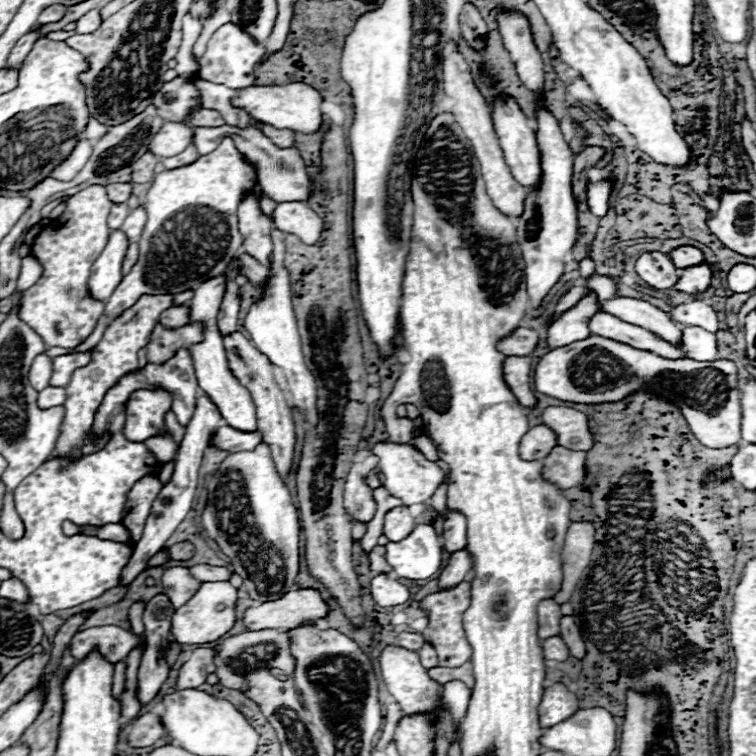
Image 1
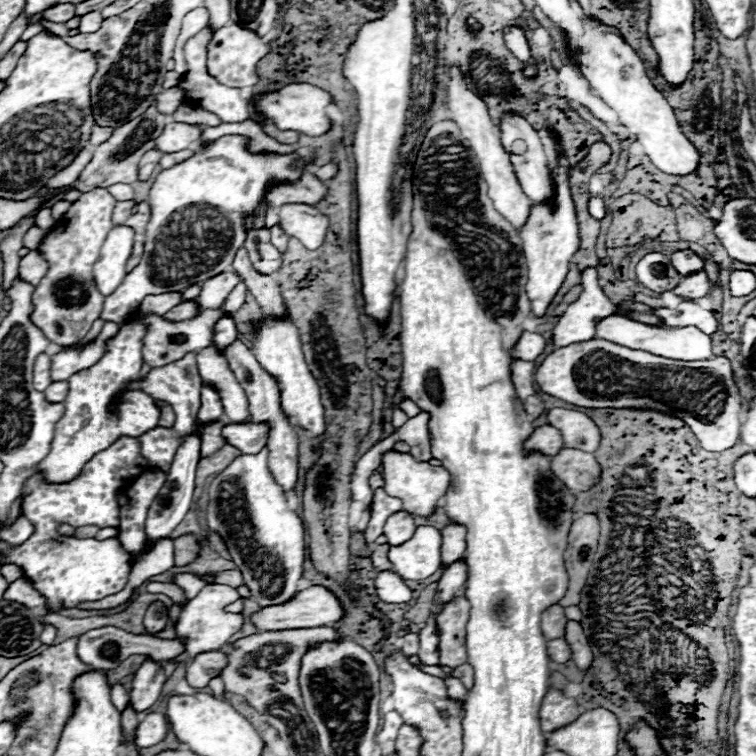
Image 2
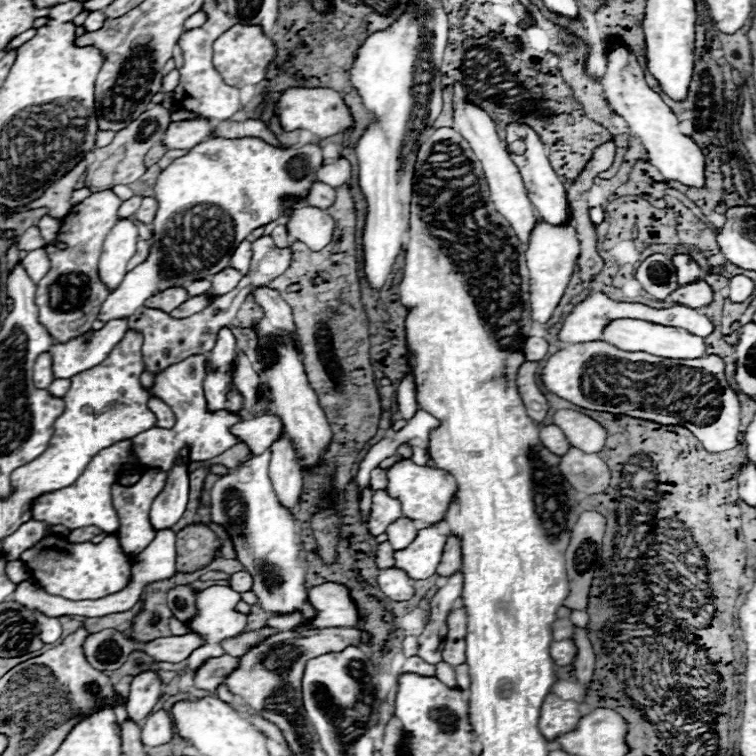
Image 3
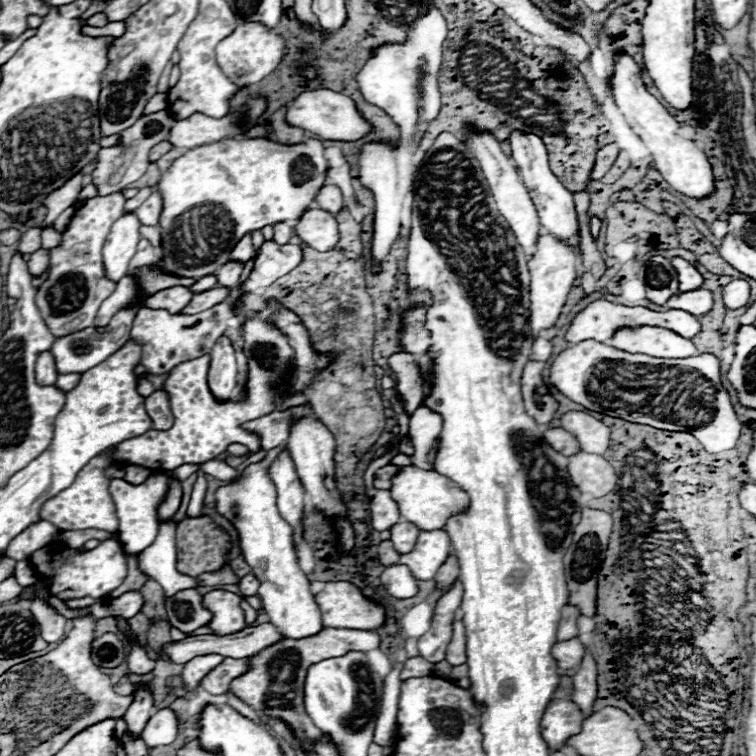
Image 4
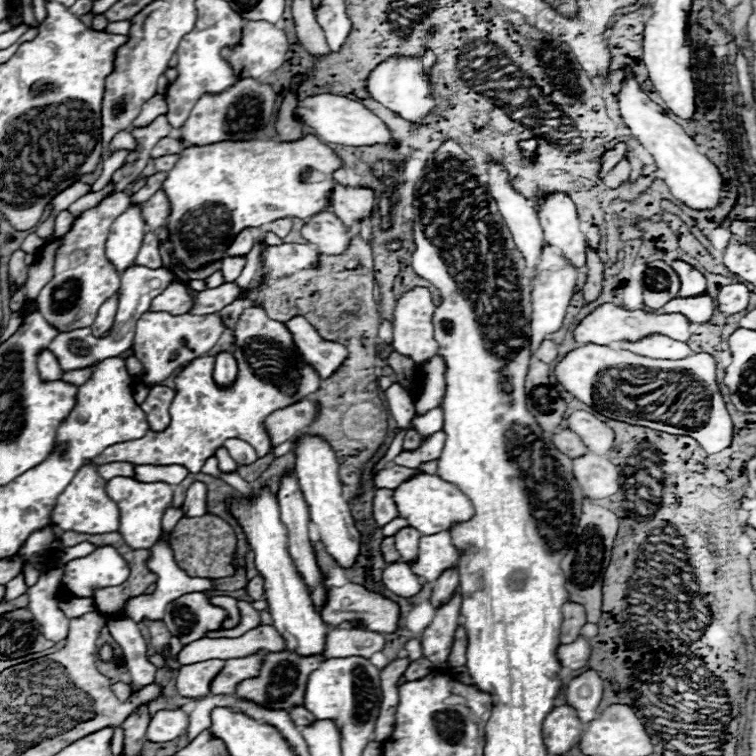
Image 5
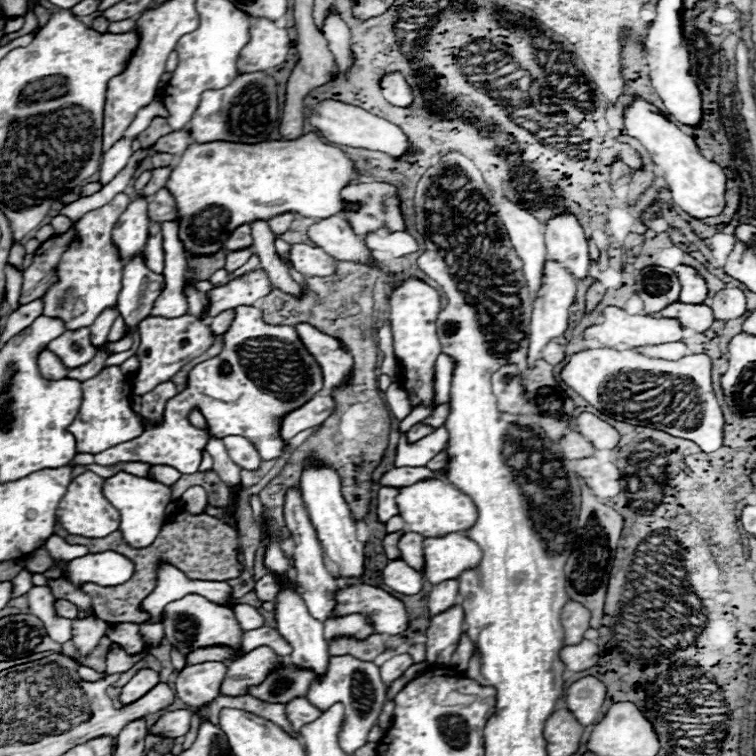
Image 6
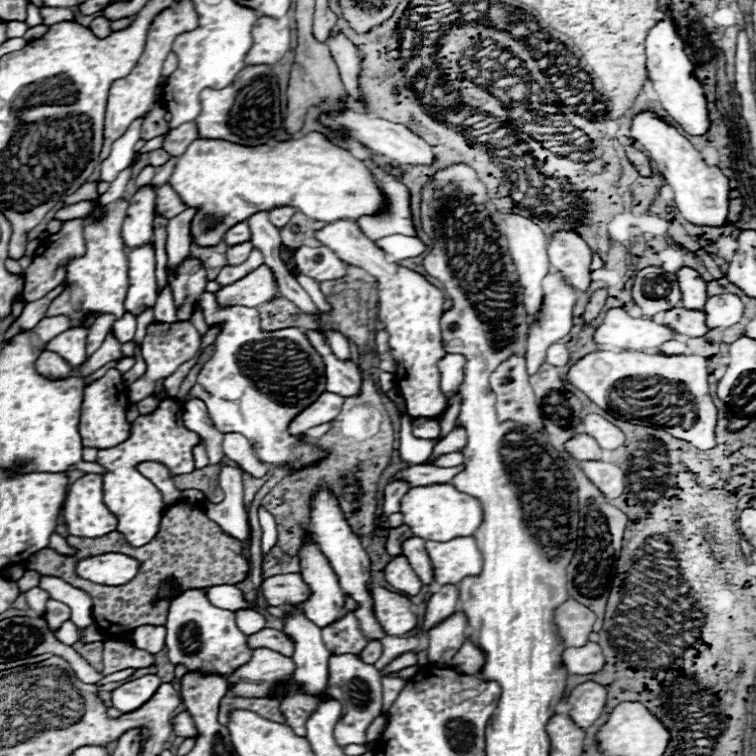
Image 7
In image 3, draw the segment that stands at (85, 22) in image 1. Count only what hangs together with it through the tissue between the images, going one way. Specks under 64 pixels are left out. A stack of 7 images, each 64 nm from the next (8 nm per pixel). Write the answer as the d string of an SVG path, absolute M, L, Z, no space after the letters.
M96 10L96 12L88 14L88 18L84 20L82 26L84 26L86 32L96 32L96 30L100 30L104 26L104 22L106 22L106 16L100 10Z

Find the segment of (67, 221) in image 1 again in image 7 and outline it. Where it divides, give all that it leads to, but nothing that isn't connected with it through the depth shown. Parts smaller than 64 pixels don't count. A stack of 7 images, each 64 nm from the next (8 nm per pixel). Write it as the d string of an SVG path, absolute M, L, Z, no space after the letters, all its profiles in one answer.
M120 198L104 208L106 216L100 222L94 222L94 218L86 218L84 222L84 240L86 240L86 252L80 258L70 260L66 264L66 282L60 296L56 296L46 316L76 316L82 318L84 314L94 312L110 312L116 318L124 314L124 298L128 290L128 260L124 254L124 244L120 240L120 224L124 220L128 208L128 200Z

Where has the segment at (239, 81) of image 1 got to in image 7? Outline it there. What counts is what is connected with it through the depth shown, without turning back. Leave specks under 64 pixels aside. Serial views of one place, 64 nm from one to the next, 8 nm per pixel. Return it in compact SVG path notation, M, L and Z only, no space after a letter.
M258 18L252 28L252 48L246 54L246 66L276 64L290 48L290 30L280 28L274 18Z

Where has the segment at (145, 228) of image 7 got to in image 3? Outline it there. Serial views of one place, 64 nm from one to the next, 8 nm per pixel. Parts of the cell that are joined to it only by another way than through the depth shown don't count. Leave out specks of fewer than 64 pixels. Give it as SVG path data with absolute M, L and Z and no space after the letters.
M118 220L106 236L98 262L98 276L102 284L106 284L110 290L118 288L122 278L126 276L126 264L136 252L136 242L138 228L132 220Z

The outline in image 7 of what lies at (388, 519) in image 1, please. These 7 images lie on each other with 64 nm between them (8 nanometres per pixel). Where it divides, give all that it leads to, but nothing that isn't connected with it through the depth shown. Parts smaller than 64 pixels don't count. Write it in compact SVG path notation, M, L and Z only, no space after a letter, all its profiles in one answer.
M412 536L412 538L404 540L404 544L402 544L402 556L408 560L408 564L412 566L412 570L420 576L422 584L430 584L432 582L432 564L430 564L430 558L426 554L422 538Z

